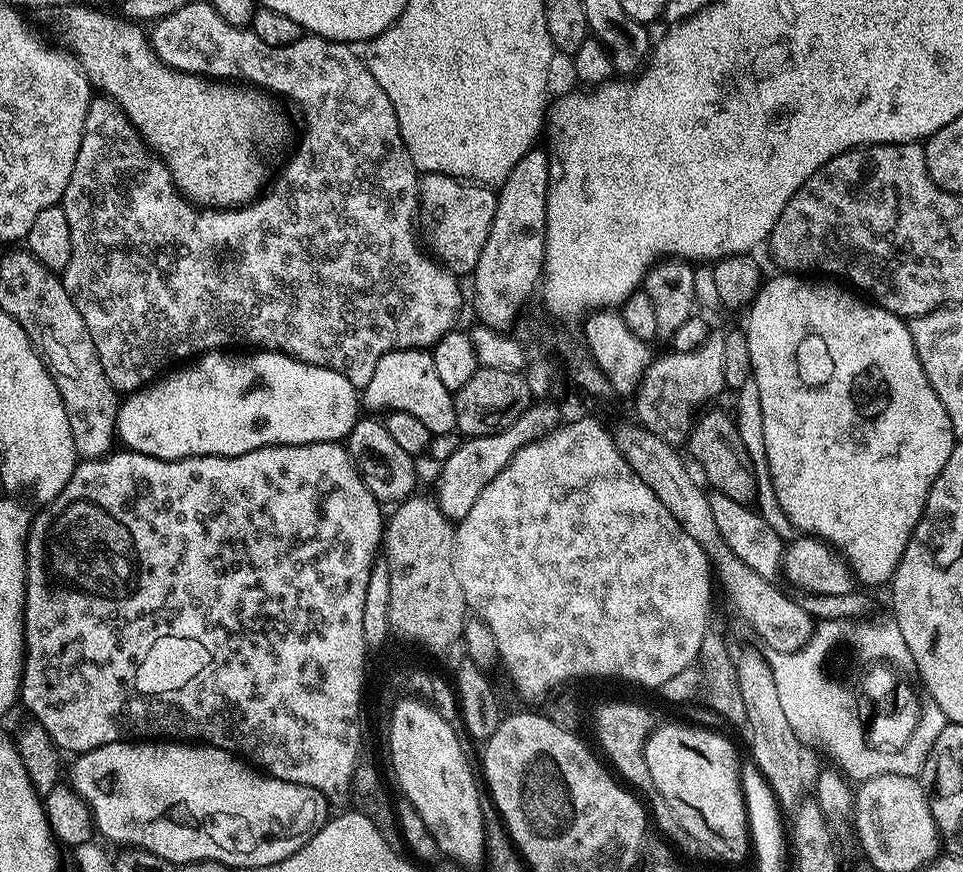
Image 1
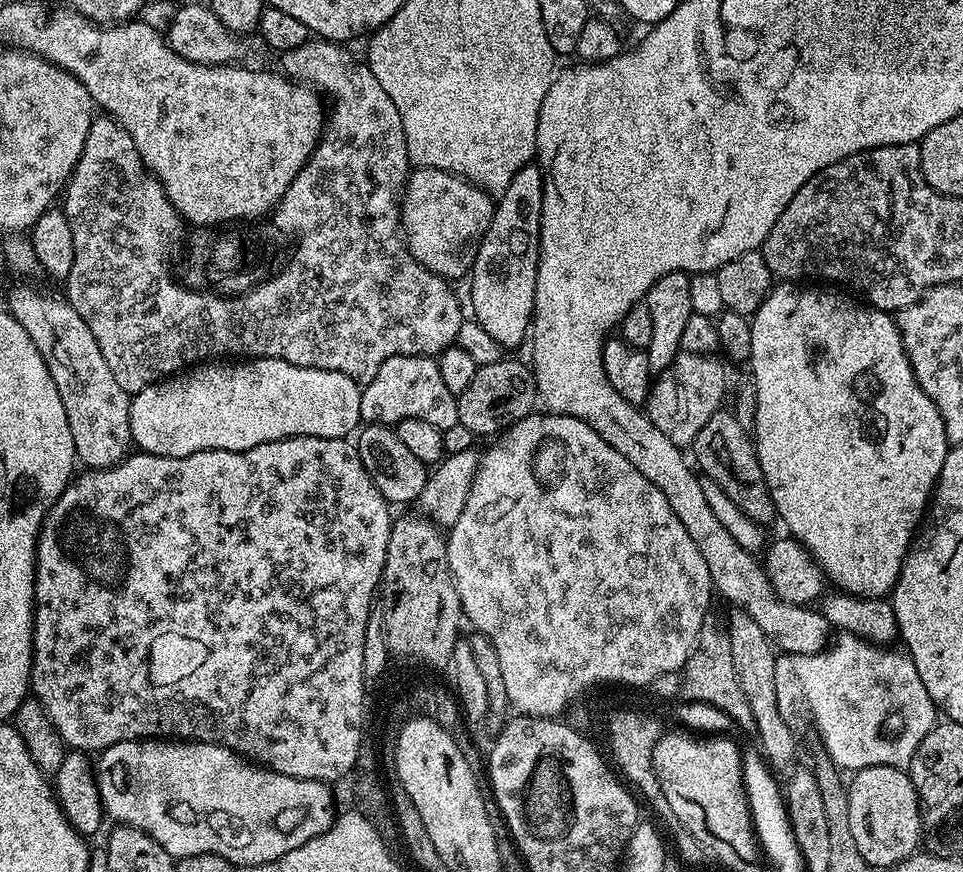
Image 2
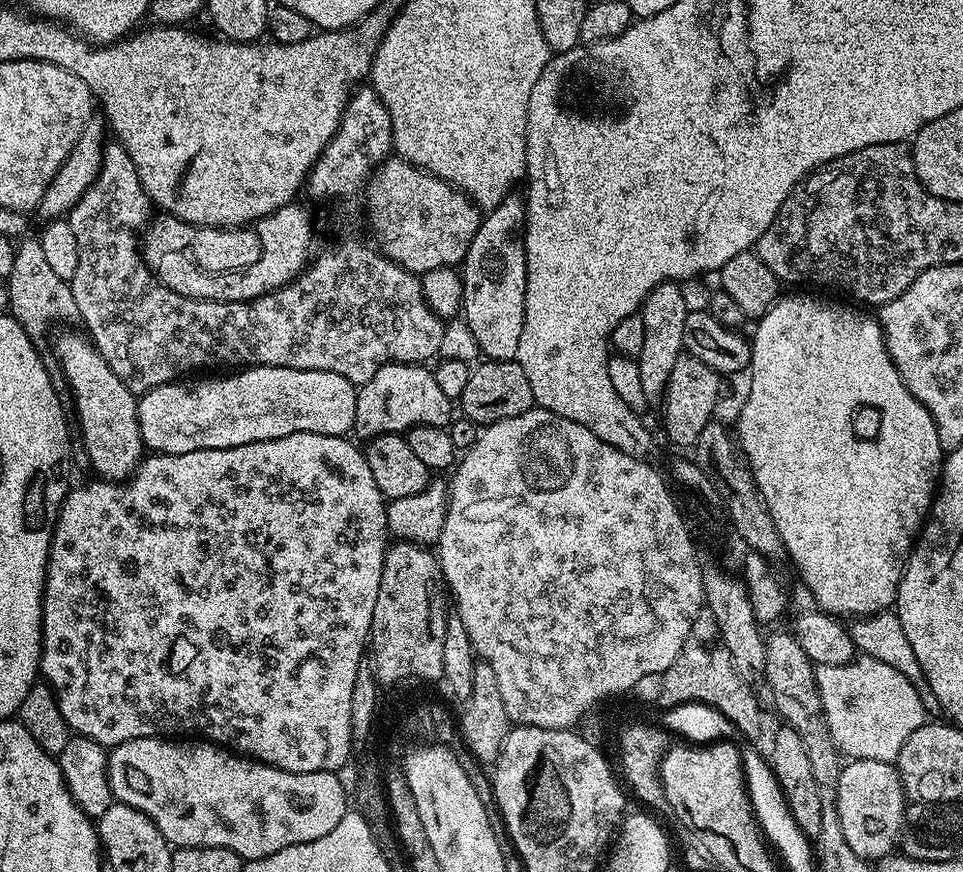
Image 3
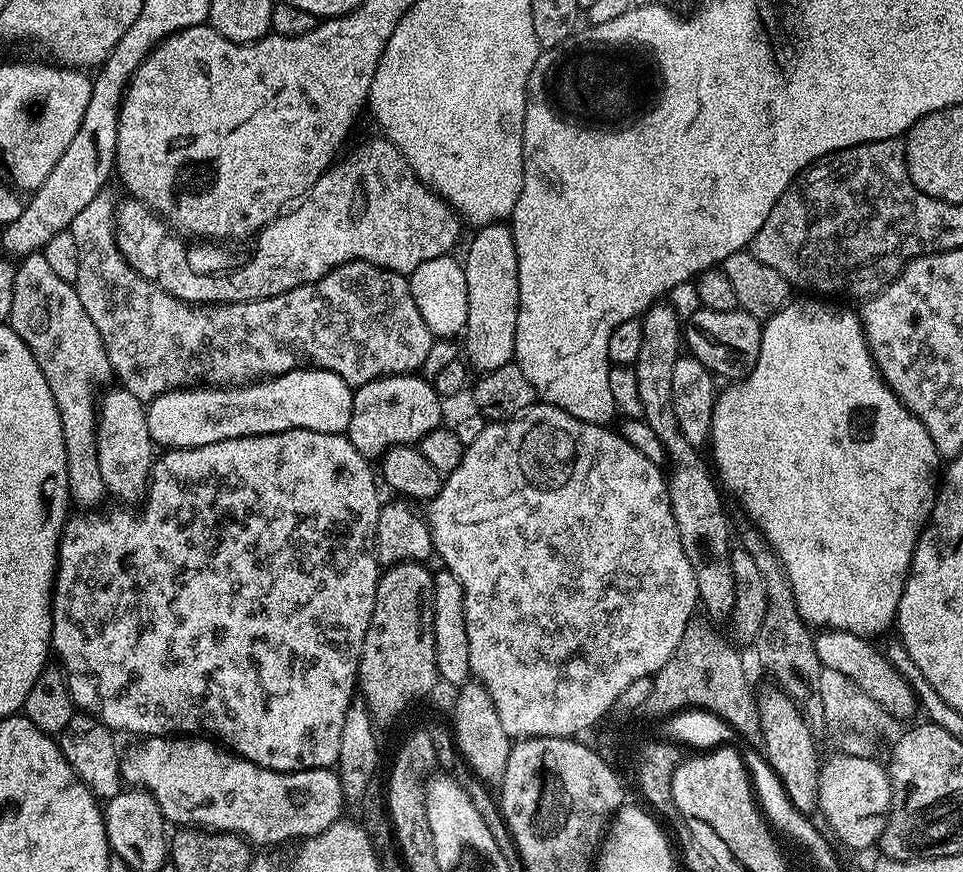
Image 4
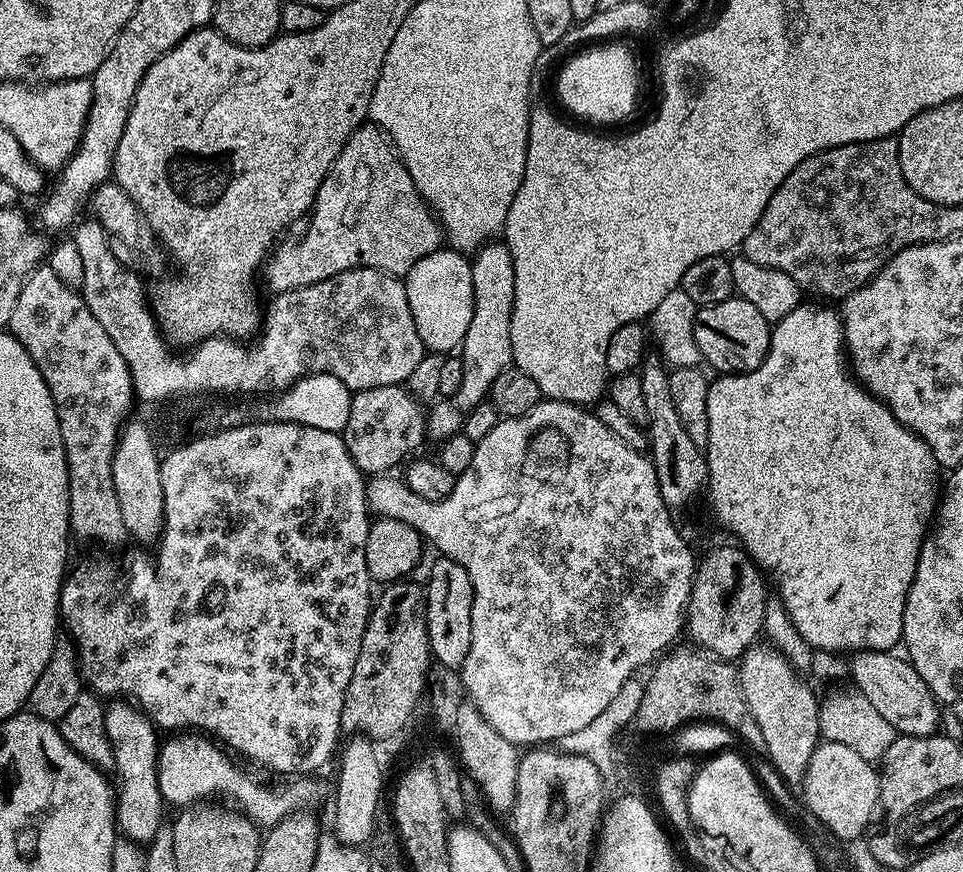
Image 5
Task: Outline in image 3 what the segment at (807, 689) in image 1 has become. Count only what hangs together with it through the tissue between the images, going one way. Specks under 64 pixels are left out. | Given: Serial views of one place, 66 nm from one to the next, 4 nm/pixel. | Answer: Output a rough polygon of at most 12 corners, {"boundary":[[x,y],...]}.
{"boundary":[[870,656],[819,665],[836,749],[895,761],[926,723],[905,674]]}

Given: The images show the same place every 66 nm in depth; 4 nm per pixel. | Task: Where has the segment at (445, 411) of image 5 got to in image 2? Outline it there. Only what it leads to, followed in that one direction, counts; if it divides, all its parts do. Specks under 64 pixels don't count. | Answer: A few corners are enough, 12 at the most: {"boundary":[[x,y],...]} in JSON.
{"boundary":[[544,172],[499,193],[471,315],[504,350],[536,311]]}

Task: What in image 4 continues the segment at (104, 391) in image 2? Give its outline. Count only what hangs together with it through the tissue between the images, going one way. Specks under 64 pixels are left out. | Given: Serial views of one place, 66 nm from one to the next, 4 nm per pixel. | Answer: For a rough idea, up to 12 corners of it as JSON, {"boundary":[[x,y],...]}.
{"boundary":[[109,387],[98,400],[105,493],[140,502],[154,445],[145,401]]}

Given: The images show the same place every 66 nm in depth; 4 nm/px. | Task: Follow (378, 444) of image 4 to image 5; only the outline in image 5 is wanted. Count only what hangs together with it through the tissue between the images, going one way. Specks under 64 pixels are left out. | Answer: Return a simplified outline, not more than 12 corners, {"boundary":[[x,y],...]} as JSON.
{"boundary":[[407,387],[353,395],[350,458],[384,474],[426,440],[426,408]]}

